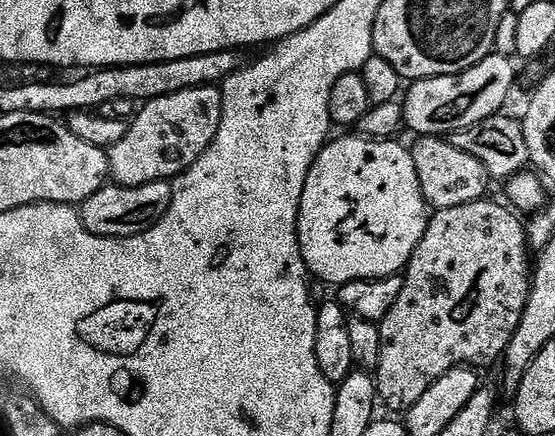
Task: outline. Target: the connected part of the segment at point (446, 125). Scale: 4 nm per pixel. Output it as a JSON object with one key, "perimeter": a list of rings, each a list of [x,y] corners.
{"perimeter":[[[490,54],[482,61],[478,61],[478,65],[474,65],[470,69],[466,69],[462,73],[457,75],[443,75],[442,77],[430,77],[429,79],[418,79],[411,84],[412,87],[407,88],[406,94],[403,96],[402,102],[404,104],[404,126],[410,132],[413,131],[413,136],[423,137],[426,135],[439,135],[441,137],[450,137],[456,131],[461,131],[462,129],[470,129],[470,125],[478,125],[478,121],[486,121],[490,117],[501,114],[505,110],[504,107],[508,103],[508,98],[512,95],[512,90],[516,87],[516,67],[512,64],[513,60],[507,55]]]}

